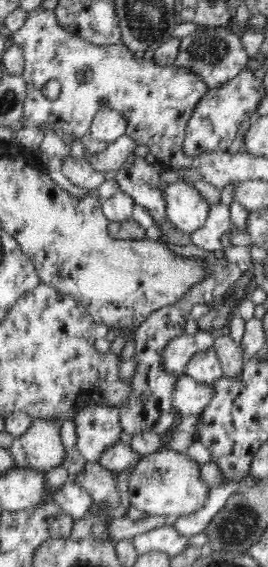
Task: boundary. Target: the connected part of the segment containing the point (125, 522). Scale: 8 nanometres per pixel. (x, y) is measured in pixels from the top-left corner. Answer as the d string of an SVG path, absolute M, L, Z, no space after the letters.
M145 515L143 519L131 520L127 516L112 519L107 526L109 538L121 541L124 539L133 539L134 536L148 532L156 527L161 527L164 524L171 523L174 518L167 516L152 516Z

